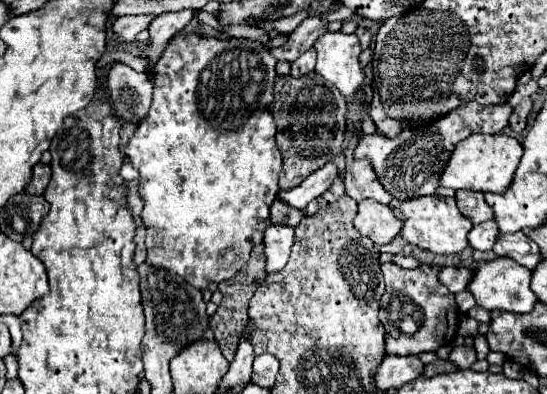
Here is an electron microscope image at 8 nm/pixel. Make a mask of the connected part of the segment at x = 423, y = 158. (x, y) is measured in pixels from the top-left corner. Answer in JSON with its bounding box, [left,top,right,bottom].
[356,102,512,200]

